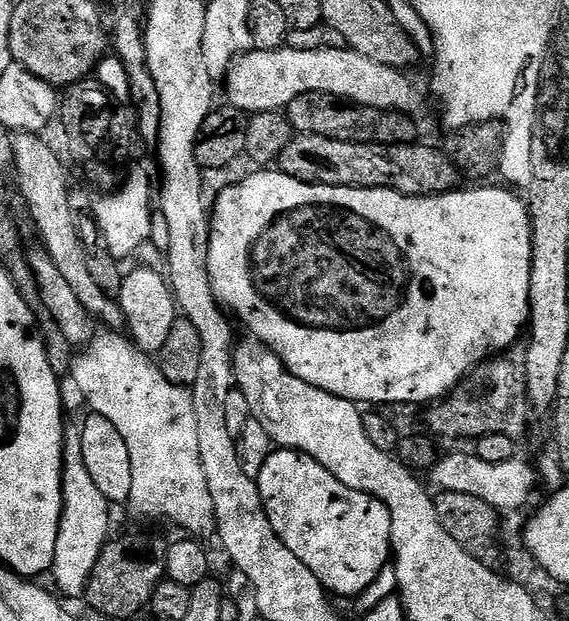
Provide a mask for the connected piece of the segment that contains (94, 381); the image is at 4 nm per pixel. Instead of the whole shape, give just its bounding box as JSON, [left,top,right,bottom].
[70,329,216,541]

